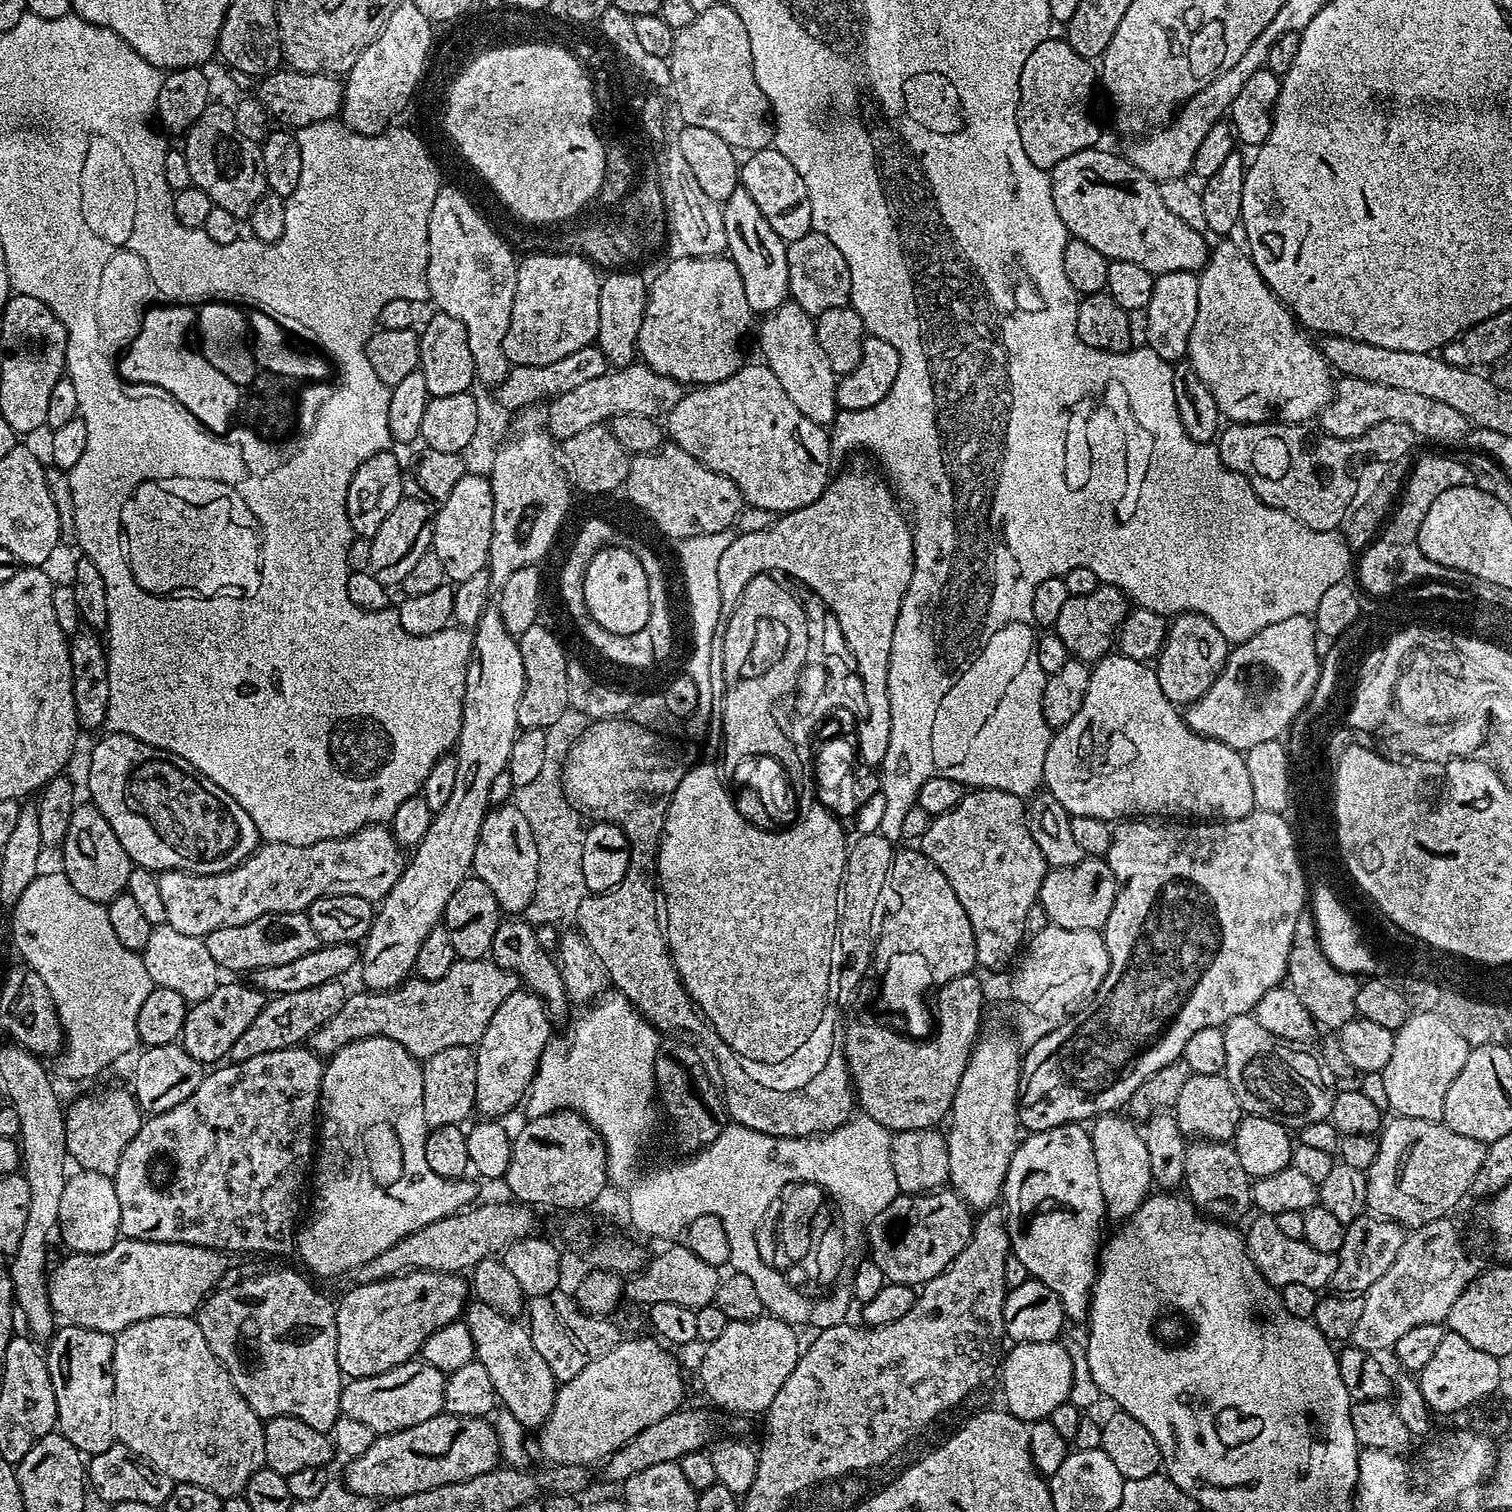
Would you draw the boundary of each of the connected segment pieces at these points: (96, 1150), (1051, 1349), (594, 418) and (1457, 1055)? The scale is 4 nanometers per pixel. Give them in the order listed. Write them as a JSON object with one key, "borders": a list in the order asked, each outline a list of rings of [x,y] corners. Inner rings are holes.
{"borders":[[[[127,1087],[104,1088],[101,1092],[88,1092],[78,1097],[72,1105],[69,1103],[64,1121],[71,1163],[86,1172],[115,1177],[118,1162],[122,1162],[122,1154],[126,1154],[126,1146],[130,1146],[130,1142],[134,1142],[134,1134],[138,1134],[142,1111]]],[[[1058,1342],[1015,1343],[1012,1350],[1003,1357],[1002,1392],[1005,1409],[1017,1419],[1027,1424],[1039,1422],[1051,1417],[1053,1410],[1068,1402],[1072,1366],[1066,1348]]],[[[633,362],[624,368],[604,372],[591,382],[578,386],[578,390],[570,390],[555,397],[547,405],[546,428],[553,441],[563,442],[566,438],[574,438],[574,434],[579,434],[590,426],[611,422],[614,417],[622,414],[664,418],[670,410],[674,410],[674,406],[678,406],[678,402],[682,402],[685,391],[685,385],[674,378],[650,370],[643,362]]],[[[1418,1012],[1409,1015],[1401,1028],[1395,1029],[1394,1050],[1390,1062],[1386,1062],[1380,1084],[1384,1087],[1384,1096],[1395,1115],[1406,1118],[1443,1121],[1446,1090],[1450,1082],[1458,1078],[1458,1070],[1466,1063],[1470,1046],[1438,1014]]]]}

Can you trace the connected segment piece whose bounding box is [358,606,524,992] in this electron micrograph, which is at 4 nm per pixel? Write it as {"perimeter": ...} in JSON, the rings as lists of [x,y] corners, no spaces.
{"perimeter":[[[489,606],[482,614],[480,621],[476,623],[472,638],[472,656],[468,660],[468,669],[466,670],[466,690],[464,691],[464,709],[462,710],[460,738],[454,745],[454,755],[458,762],[458,771],[454,773],[454,790],[450,793],[450,799],[446,801],[446,806],[442,806],[442,810],[434,813],[430,822],[430,830],[426,830],[426,838],[422,838],[420,845],[411,853],[410,859],[405,863],[402,874],[398,878],[398,882],[394,882],[394,890],[390,890],[390,894],[386,894],[383,900],[379,901],[378,907],[375,909],[372,925],[362,944],[362,959],[358,964],[358,973],[360,972],[361,978],[364,979],[363,987],[365,989],[373,992],[387,992],[390,988],[397,988],[399,984],[403,984],[405,980],[413,975],[416,967],[416,959],[418,958],[418,948],[422,946],[422,942],[426,942],[426,934],[430,934],[430,930],[434,930],[443,921],[446,902],[450,902],[454,890],[458,890],[458,886],[462,886],[462,882],[468,879],[472,872],[474,846],[478,846],[478,834],[482,830],[482,822],[490,810],[490,785],[493,784],[494,778],[498,778],[498,774],[502,774],[507,769],[508,759],[510,758],[510,746],[514,746],[516,737],[521,731],[521,726],[518,722],[518,702],[522,698],[523,689],[524,671],[522,670],[522,654],[520,653],[520,645],[517,637],[512,636],[510,630],[506,630],[506,622],[502,622],[499,607]]]}

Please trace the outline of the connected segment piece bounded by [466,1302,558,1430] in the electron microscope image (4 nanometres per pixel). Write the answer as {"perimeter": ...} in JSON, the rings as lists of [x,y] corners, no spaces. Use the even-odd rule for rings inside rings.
{"perimeter":[[[472,1302],[466,1308],[466,1323],[470,1338],[474,1338],[476,1359],[486,1366],[494,1382],[496,1399],[522,1426],[529,1430],[539,1430],[548,1421],[556,1404],[558,1381],[550,1374],[542,1354],[534,1350],[527,1327],[517,1319],[498,1314],[489,1304]],[[520,1323],[520,1324],[518,1324]]]}

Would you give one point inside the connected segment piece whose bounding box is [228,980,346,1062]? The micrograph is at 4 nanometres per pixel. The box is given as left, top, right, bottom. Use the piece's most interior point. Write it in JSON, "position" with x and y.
{"position":[287,1021]}

